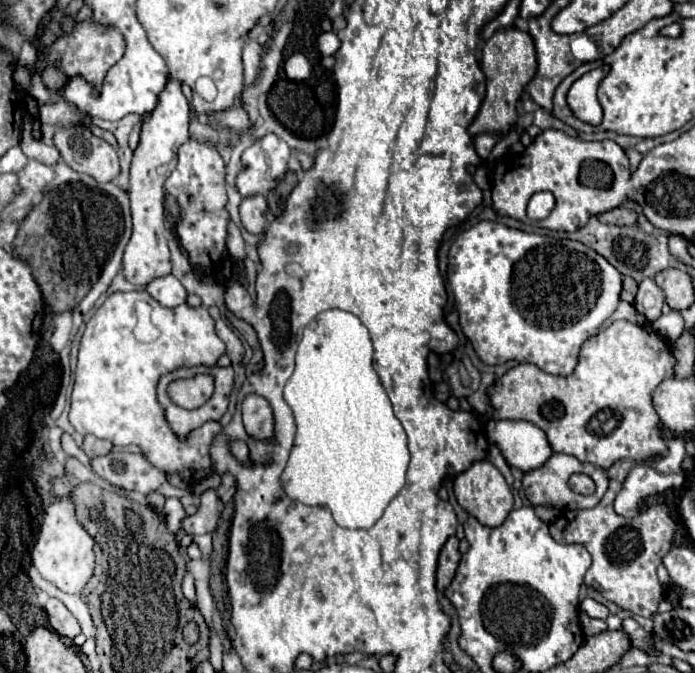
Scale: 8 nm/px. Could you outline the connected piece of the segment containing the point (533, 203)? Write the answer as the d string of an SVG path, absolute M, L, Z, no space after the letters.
M550 191L536 193L536 195L530 199L530 203L528 203L528 217L534 219L534 221L544 219L544 217L552 211L554 203L556 203L556 199L554 199L554 195L552 195Z

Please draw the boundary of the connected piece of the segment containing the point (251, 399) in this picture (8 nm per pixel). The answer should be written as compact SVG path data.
M248 395L242 401L242 417L244 417L244 427L250 437L258 439L270 439L274 433L274 417L270 403L260 397L260 395Z

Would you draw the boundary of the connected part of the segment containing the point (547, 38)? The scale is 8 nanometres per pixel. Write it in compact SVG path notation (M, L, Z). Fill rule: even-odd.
M542 15L542 17L536 17L536 19L530 19L530 29L528 33L532 35L534 39L534 45L536 45L536 57L538 57L538 75L528 83L528 93L530 97L542 105L542 109L552 112L553 103L552 95L556 91L556 87L560 85L560 81L570 75L578 65L582 65L578 59L574 59L572 51L570 51L570 41L576 37L576 35L558 35L552 31L550 27L550 21Z

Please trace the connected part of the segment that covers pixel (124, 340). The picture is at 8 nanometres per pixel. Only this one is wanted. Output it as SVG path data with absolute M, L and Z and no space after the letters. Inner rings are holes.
M132 291L132 293L114 293L110 295L92 319L86 325L86 331L80 341L78 353L78 369L76 369L76 385L72 393L72 407L70 407L70 423L82 435L96 435L98 439L108 439L116 447L138 445L140 451L148 457L148 461L164 473L178 473L186 483L196 485L214 473L214 463L210 457L210 447L214 437L222 431L222 425L204 423L202 427L190 431L184 439L178 437L164 415L164 407L156 397L156 387L162 375L176 371L178 367L196 367L206 365L212 367L224 355L226 345L216 335L214 319L208 315L204 305L190 307L180 305L174 309L162 307L156 303L146 291Z

